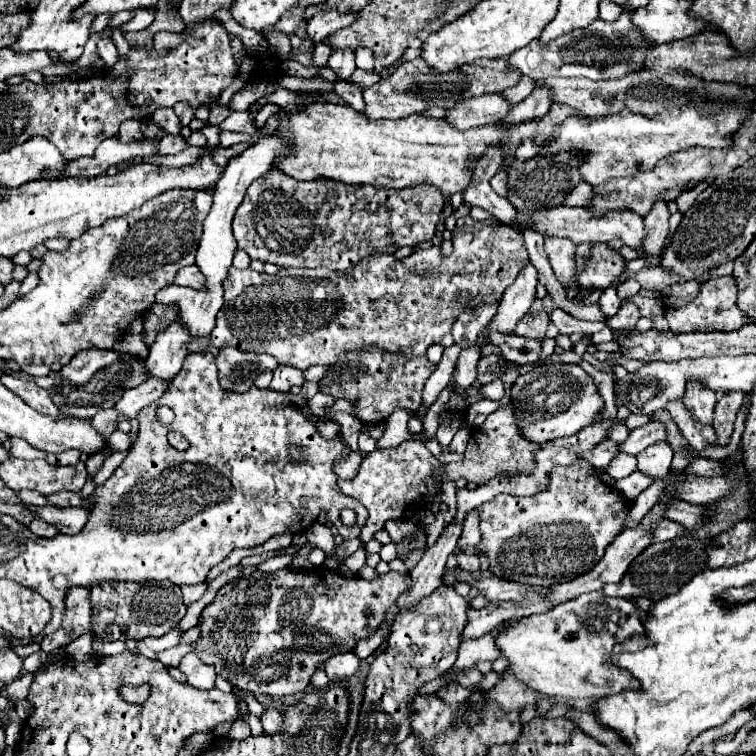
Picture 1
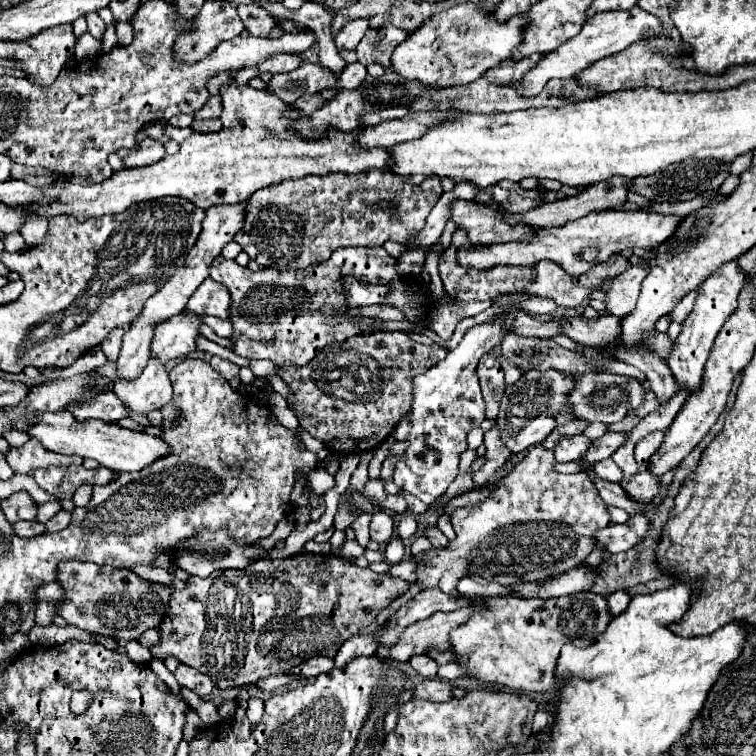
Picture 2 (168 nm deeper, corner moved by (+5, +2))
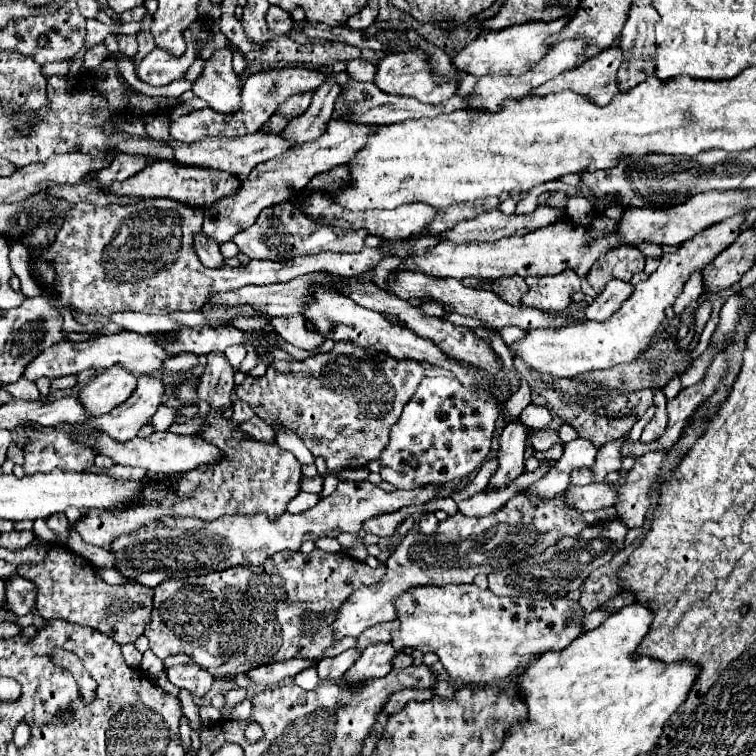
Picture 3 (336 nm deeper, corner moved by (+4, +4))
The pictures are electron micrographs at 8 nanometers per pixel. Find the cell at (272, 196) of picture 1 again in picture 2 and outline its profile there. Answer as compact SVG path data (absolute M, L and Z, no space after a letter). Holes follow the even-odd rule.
M368 170L366 174L326 174L326 178L300 178L300 180L286 180L268 188L258 190L250 196L246 208L244 230L240 230L234 240L246 250L250 260L256 260L264 268L278 268L278 270L292 270L292 268L308 268L312 264L320 264L328 260L330 254L338 248L346 246L364 246L374 248L382 246L386 240L394 240L398 244L406 242L414 236L426 222L426 216L434 208L434 204L442 196L442 186L438 180L424 180L420 188L402 184L398 176L388 174L386 170ZM382 200L396 202L396 208L386 214L378 210L376 204Z

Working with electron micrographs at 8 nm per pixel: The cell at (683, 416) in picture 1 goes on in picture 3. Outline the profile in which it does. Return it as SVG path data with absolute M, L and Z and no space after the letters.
M741 212L699 232L699 236L691 238L689 242L683 242L677 248L677 252L661 258L659 268L645 282L639 282L635 286L635 292L611 318L601 322L587 320L579 324L569 324L567 328L559 330L531 330L521 342L511 344L509 350L519 354L535 370L551 374L555 378L573 378L589 370L601 370L611 368L615 364L635 362L649 348L653 336L665 320L665 308L675 304L675 298L681 294L689 276L701 272L719 252L723 252L737 240L745 224L745 214L747 212Z

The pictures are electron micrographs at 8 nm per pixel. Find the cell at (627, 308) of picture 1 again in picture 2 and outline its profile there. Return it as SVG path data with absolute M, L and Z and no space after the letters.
M632 266L630 270L622 272L620 276L616 276L610 284L610 288L606 290L606 312L618 318L624 318L626 314L630 314L636 306L638 294L640 294L640 284L646 278L648 270L640 268L640 266Z

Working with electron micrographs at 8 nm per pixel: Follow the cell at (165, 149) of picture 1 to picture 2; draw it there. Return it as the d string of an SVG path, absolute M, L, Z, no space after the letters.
M148 138L144 142L138 144L136 150L132 150L124 160L124 168L136 168L136 166L150 166L154 162L158 162L160 158L166 156L166 150L162 146L162 142L154 140L154 138Z

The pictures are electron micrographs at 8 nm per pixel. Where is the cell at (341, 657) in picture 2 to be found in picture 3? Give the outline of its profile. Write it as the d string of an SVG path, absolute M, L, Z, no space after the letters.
M349 648L343 654L335 656L335 658L323 658L317 664L317 672L321 680L339 680L343 674L347 672L347 668L351 668L351 664L361 656L361 652L357 648Z

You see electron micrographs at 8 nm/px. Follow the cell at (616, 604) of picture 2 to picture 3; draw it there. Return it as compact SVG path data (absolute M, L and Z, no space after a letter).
M599 608L599 610L595 610L595 612L591 612L591 614L587 614L585 616L585 624L587 624L587 630L593 630L593 628L597 628L605 618L609 618L609 610L603 610L603 608Z

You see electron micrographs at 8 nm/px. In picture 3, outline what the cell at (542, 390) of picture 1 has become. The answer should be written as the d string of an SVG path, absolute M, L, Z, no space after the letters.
M513 420L503 428L499 438L499 452L497 452L499 470L489 482L491 488L501 488L523 472L529 434L531 434L531 428L521 424L521 420Z

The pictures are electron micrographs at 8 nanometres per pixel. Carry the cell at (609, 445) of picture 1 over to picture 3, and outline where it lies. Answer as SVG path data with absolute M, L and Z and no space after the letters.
M539 430L539 432L531 432L531 440L529 440L529 446L533 446L535 450L539 452L547 452L553 444L561 444L563 446L563 440L559 438L559 432L557 430Z

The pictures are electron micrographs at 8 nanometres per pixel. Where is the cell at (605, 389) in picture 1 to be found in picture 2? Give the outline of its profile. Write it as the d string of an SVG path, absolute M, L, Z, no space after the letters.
M574 420L556 427L542 444L534 446L524 460L500 480L490 498L474 506L456 508L452 514L456 538L450 540L446 548L412 554L420 590L440 588L452 594L456 592L458 580L470 574L482 576L488 582L518 584L544 580L578 568L594 548L594 532L610 524L608 506L598 496L586 472L554 472L556 460L552 448L561 435L580 435L588 424L586 420Z

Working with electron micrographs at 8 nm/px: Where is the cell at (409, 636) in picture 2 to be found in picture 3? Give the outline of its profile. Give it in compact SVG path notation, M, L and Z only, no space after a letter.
M385 642L385 644L371 644L369 648L365 648L361 652L361 658L345 672L345 678L347 682L351 684L359 684L361 680L367 680L367 678L379 678L379 676L385 676L391 668L393 668L393 658L395 658L395 648L391 642Z

